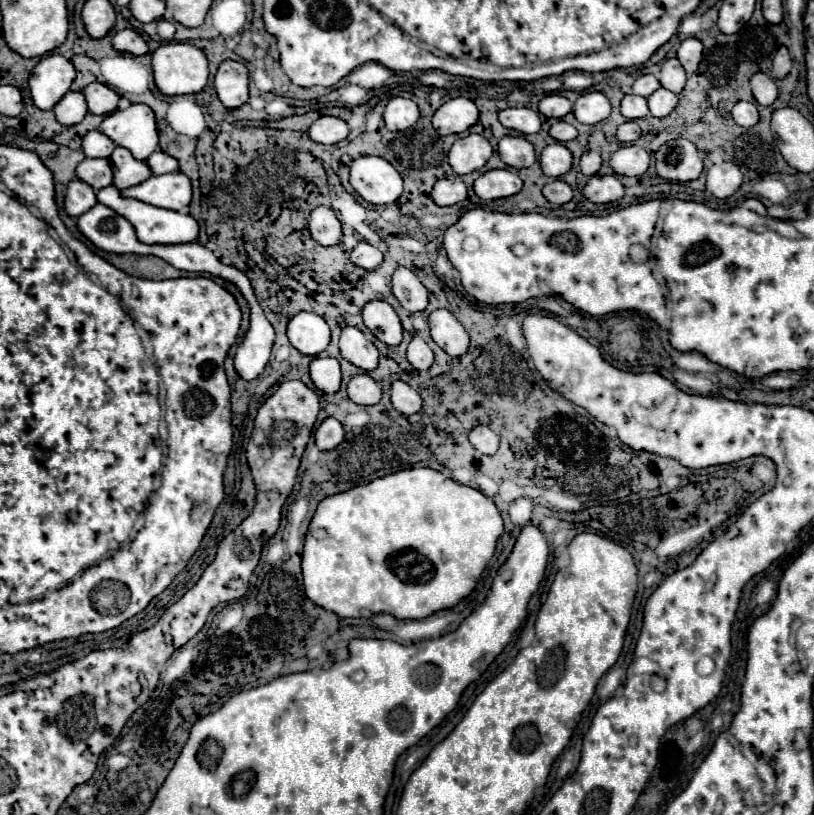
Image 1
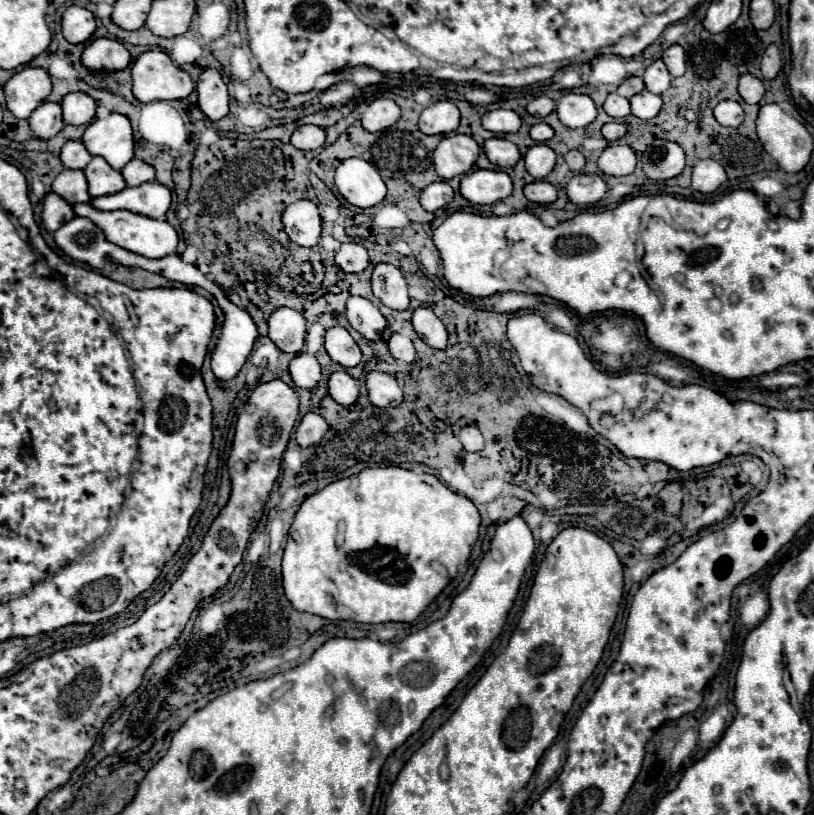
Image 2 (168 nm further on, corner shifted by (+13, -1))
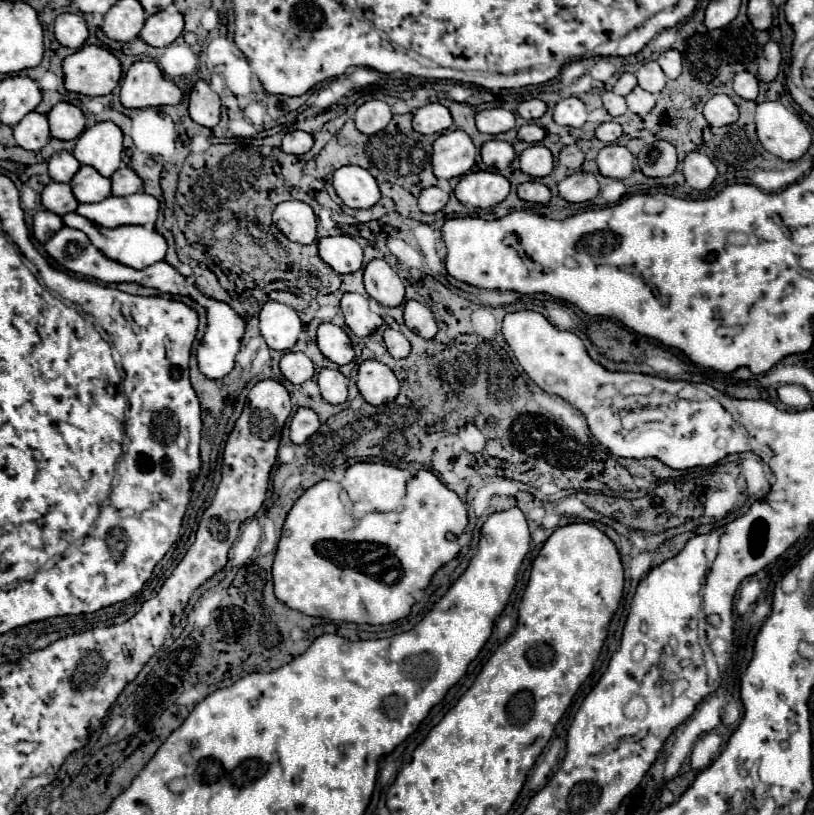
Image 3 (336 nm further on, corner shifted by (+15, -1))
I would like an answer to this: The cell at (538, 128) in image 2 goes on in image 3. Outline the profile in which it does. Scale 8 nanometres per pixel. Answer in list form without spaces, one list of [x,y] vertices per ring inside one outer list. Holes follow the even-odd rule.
[[[535,122],[521,126],[517,132],[519,132],[519,138],[529,142],[529,144],[537,144],[537,142],[541,142],[545,138],[545,130]]]

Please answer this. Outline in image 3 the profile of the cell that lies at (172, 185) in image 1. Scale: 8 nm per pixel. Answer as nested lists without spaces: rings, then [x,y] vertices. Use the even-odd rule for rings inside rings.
[[[139,190],[129,196],[109,196],[97,204],[79,204],[77,212],[105,228],[115,228],[121,224],[155,226],[159,216],[159,200]]]

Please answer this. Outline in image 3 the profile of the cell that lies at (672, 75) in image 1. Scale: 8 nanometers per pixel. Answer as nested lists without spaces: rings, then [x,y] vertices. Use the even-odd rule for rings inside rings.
[[[657,62],[643,64],[639,68],[639,72],[637,72],[637,80],[639,80],[639,86],[643,90],[653,92],[653,94],[661,92],[665,88],[665,84],[667,84],[667,76],[665,76],[665,72],[661,70],[661,66]]]

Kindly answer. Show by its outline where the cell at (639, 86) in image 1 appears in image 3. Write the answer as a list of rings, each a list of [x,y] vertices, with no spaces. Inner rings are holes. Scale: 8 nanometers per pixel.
[[[621,74],[621,78],[619,78],[617,84],[613,86],[613,92],[619,94],[619,96],[627,96],[635,86],[637,86],[635,74]]]

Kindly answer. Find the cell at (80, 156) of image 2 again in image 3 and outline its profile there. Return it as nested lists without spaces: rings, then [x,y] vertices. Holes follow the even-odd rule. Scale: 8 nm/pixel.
[[[59,150],[49,158],[49,174],[55,182],[71,182],[71,178],[81,168],[81,162],[73,156],[73,152]]]

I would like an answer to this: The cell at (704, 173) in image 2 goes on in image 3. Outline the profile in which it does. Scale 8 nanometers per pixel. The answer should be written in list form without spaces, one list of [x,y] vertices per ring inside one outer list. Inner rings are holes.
[[[691,152],[683,160],[683,174],[685,174],[685,180],[691,188],[705,190],[717,178],[717,168],[709,160],[709,156],[705,156],[701,152]]]

